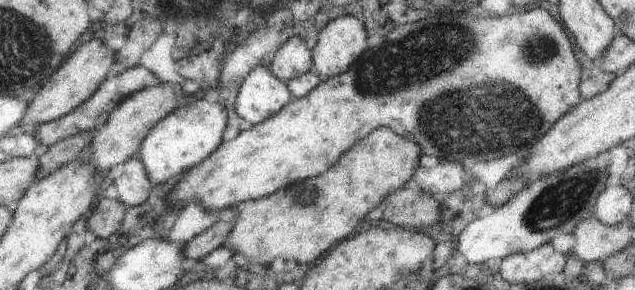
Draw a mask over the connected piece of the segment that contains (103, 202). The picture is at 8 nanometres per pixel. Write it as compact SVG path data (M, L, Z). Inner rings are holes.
M101 197L91 209L85 230L94 234L96 238L107 238L117 230L127 209L127 206L117 200Z

